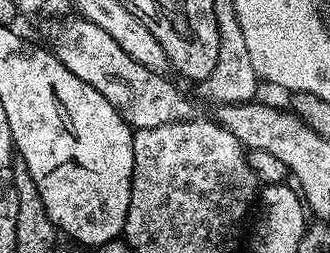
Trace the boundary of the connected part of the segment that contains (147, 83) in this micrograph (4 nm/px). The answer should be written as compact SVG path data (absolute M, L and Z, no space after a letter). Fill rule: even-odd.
M52 17L47 20L48 28L44 31L43 42L47 44L53 55L74 73L86 85L98 89L120 116L133 129L154 129L167 123L188 123L197 118L196 103L187 99L174 84L168 80L167 74L159 75L146 65L138 65L106 29L98 29L90 21L81 17Z

